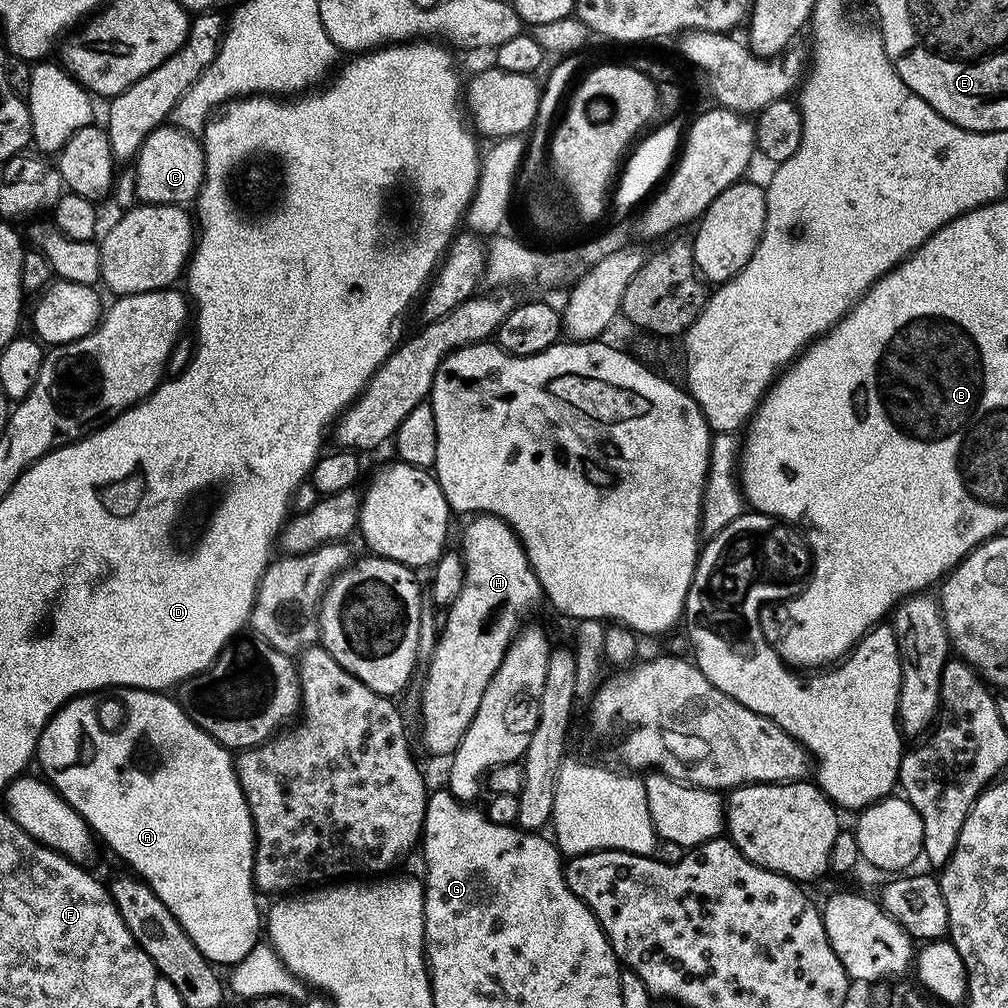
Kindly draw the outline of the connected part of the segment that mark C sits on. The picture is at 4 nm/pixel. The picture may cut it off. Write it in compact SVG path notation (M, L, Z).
M161 126L145 138L135 157L136 200L146 204L188 206L204 187L204 145L193 133L175 126Z

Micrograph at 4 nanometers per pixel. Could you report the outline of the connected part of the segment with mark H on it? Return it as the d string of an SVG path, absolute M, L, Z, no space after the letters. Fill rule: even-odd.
M477 515L468 524L464 532L464 581L458 598L447 605L448 617L443 617L443 628L433 652L432 660L426 664L428 673L424 676L424 689L420 692L420 736L424 744L436 756L451 757L456 747L462 742L474 714L478 710L478 702L482 702L482 694L490 682L490 678L498 670L502 658L506 654L513 636L519 633L525 623L524 615L528 608L542 600L542 589L530 562L526 558L524 548L520 545L520 537L512 527L505 524L498 516Z

